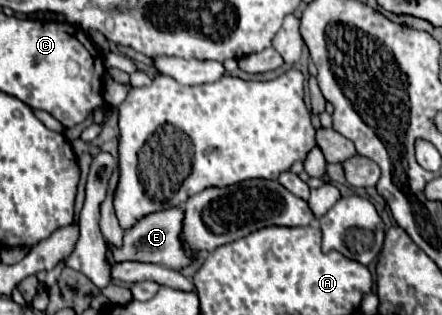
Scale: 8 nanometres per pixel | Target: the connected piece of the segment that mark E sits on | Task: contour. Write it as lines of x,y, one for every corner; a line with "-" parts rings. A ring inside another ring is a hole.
169,208
163,212
153,212
151,216
145,216
131,228
131,232
125,232
123,246
121,248
111,248
115,260
139,260
139,262
153,262
153,264
163,264
173,270
181,270
191,262
189,254
183,252
179,244
179,224
183,222
183,210
181,208

